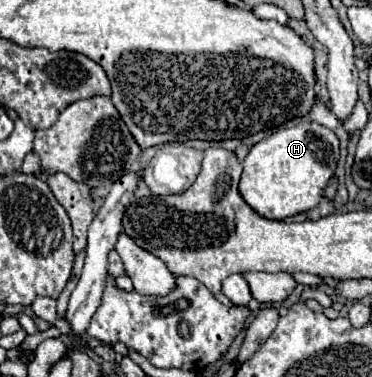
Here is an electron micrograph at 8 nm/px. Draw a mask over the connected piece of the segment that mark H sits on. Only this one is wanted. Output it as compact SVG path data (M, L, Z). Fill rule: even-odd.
M299 122L275 130L257 142L243 160L239 192L243 200L261 216L283 220L315 208L321 192L333 176L339 160L339 138L333 130L317 122Z

